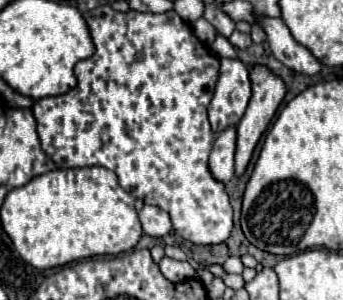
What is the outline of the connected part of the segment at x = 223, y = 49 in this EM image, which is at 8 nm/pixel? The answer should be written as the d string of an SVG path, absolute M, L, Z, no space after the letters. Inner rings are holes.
M218 37L214 43L212 43L212 49L218 53L218 55L222 55L222 57L234 57L236 53L232 53L232 45L228 45L228 41L224 39L224 37Z

